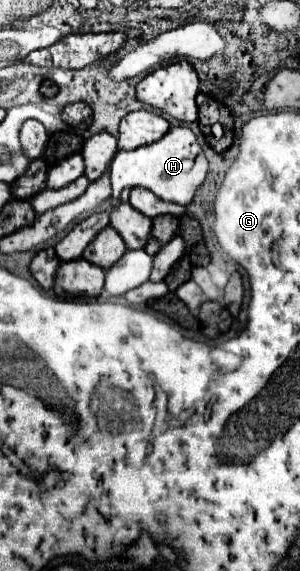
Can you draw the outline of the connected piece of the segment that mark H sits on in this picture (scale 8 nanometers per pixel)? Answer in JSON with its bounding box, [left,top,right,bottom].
[111,126,207,208]

